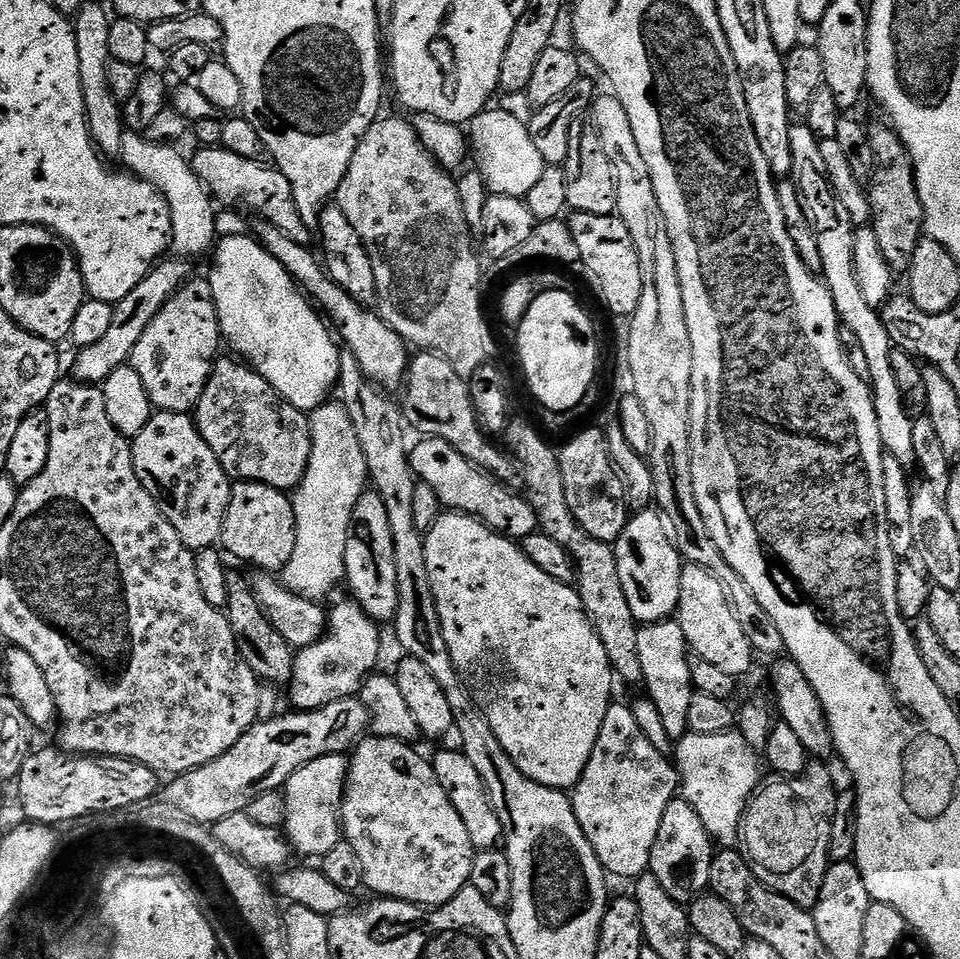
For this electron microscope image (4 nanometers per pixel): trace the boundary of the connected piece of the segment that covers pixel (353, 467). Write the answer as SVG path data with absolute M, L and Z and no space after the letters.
M329 402L320 408L315 408L308 418L312 430L312 454L306 474L302 482L294 490L291 497L296 515L296 545L294 555L285 566L282 582L292 592L305 596L307 600L323 601L336 587L341 587L344 580L344 559L346 558L346 542L348 531L352 525L354 506L358 506L358 498L369 487L368 466L366 454L362 454L362 446L358 442L358 434L354 430L354 422L344 405L339 402Z

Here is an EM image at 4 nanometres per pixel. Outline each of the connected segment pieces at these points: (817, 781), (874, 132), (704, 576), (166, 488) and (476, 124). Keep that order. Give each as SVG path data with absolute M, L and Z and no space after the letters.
M812 762L801 776L765 783L753 795L740 824L742 851L752 865L752 873L770 890L809 910L816 907L822 878L826 878L830 863L830 822L838 795L838 788L832 785L832 776L824 764L827 763Z
M891 123L876 124L869 127L868 138L874 154L874 172L866 191L872 207L870 226L874 234L878 234L878 246L882 250L882 258L891 266L893 273L907 273L910 262L914 262L914 250L918 250L918 242L925 235L924 211L918 198L916 170L912 167L912 159Z
M689 563L681 567L680 597L674 619L682 626L682 634L695 655L706 658L706 662L737 678L743 678L751 670L754 653L750 638L742 631L742 622L728 601L722 582L718 582L710 570Z
M153 411L150 422L142 426L137 436L131 437L130 443L138 482L142 482L150 498L158 502L158 510L162 510L166 522L170 522L170 526L178 530L178 538L182 538L184 545L191 548L193 553L213 547L219 541L222 526L226 522L233 481L226 474L226 470L222 470L214 450L206 446L206 438L202 438L195 419L187 412Z
M492 111L480 112L470 122L470 152L474 160L476 156L475 171L484 175L491 195L526 198L538 178L542 178L542 170L546 167L544 159L534 147L534 138L530 138L523 119L520 121L508 112Z

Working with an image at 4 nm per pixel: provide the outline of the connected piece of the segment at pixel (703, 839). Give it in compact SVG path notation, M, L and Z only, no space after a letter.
M683 798L672 800L670 806L666 806L666 814L662 814L662 826L658 826L658 838L654 838L654 850L648 863L654 878L662 882L662 890L680 904L691 904L710 885L713 855L714 841L706 826L702 826L698 810Z

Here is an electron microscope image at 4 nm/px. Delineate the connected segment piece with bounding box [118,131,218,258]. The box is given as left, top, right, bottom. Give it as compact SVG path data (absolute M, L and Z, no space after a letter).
M125 131L122 138L122 150L120 151L118 160L124 164L123 167L131 172L133 176L139 176L141 180L150 182L150 186L154 186L166 198L166 202L170 206L170 214L172 215L172 243L171 251L180 258L193 258L192 256L200 256L203 252L211 253L214 245L217 243L216 224L218 228L218 216L216 220L217 205L214 203L212 193L198 178L198 174L194 174L189 157L180 153L179 147L170 144L159 144L158 142L150 142L139 132Z

